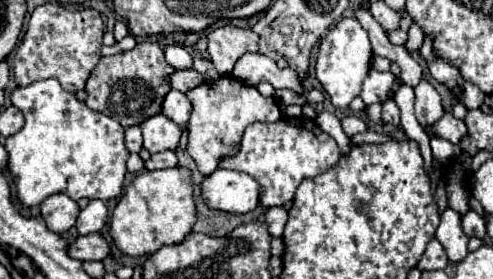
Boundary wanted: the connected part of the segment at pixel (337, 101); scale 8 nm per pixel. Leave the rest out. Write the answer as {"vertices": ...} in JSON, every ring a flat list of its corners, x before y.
{"vertices":[[342,18,336,26,328,30,328,34,322,38,316,58,316,78,324,86,324,90,330,94,330,100,338,108,348,108,352,98,360,94,362,80,368,74,370,68,370,42,364,28,358,24,356,18]]}

